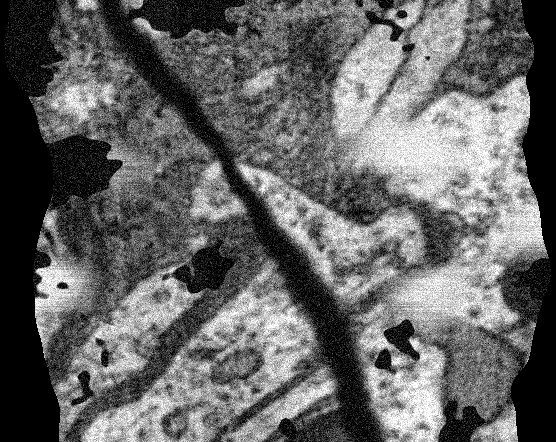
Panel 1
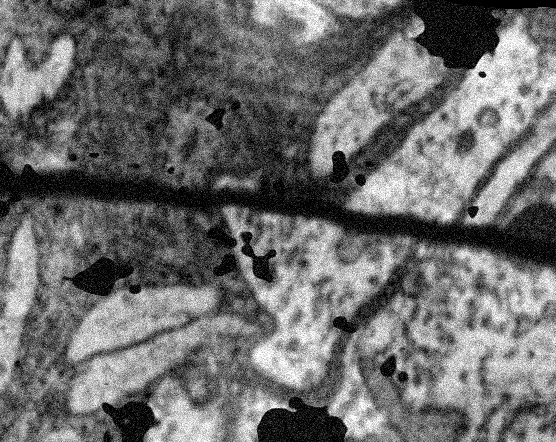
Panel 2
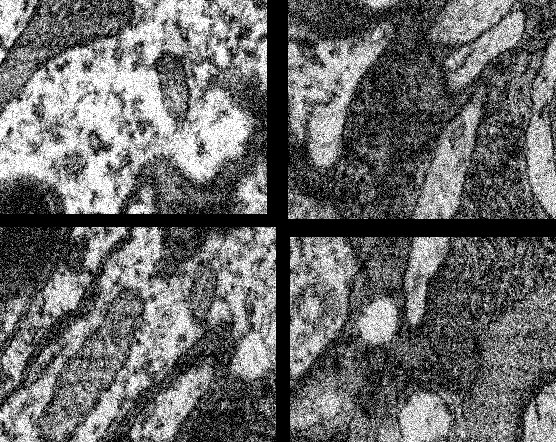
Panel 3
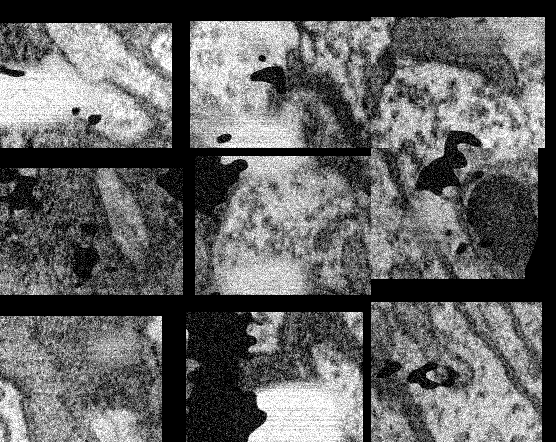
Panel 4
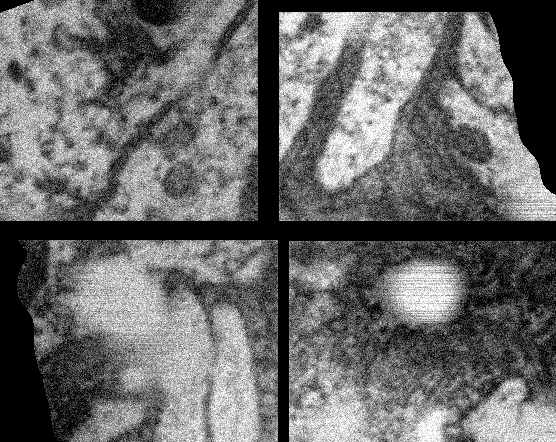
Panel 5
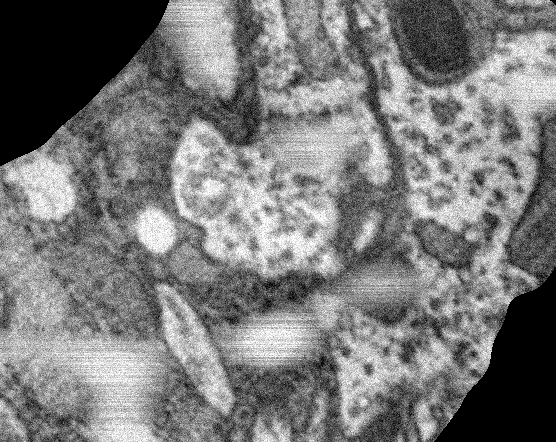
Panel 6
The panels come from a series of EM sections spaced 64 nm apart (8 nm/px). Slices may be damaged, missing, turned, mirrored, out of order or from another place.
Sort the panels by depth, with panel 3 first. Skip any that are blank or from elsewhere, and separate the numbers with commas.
3, 6, 4, 1, 2, 5

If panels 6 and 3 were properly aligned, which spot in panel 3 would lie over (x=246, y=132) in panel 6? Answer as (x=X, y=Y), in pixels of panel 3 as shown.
(x=231, y=311)

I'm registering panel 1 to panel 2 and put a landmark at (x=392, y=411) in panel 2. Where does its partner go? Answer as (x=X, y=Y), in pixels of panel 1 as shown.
(x=466, y=337)

